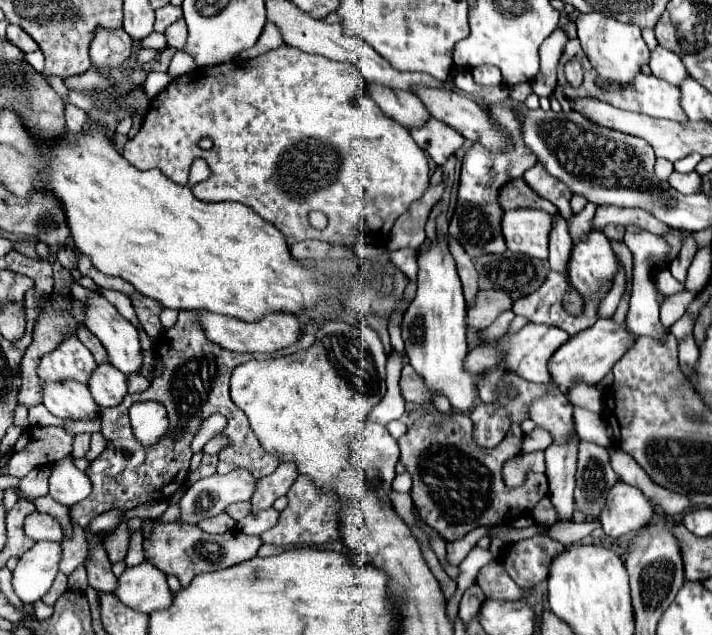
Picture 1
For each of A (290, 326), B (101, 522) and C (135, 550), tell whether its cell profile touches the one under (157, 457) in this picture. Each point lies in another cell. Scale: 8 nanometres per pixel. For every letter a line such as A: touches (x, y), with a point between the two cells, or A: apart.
A: touches (220, 344)
B: touches (104, 512)
C: apart

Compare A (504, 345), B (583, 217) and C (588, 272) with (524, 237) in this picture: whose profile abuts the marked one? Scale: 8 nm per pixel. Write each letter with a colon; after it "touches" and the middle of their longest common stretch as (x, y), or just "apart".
A: apart
B: apart
C: apart

